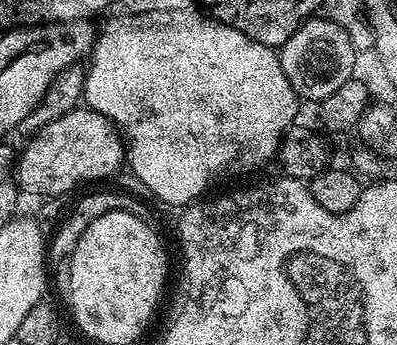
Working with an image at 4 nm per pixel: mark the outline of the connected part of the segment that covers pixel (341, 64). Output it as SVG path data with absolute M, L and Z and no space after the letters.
M310 20L300 26L277 51L280 64L284 68L284 76L288 76L294 93L299 99L306 101L307 98L314 104L322 103L328 96L332 96L332 92L336 92L336 88L340 88L355 77L354 57L356 57L354 44L341 21L318 21Z

